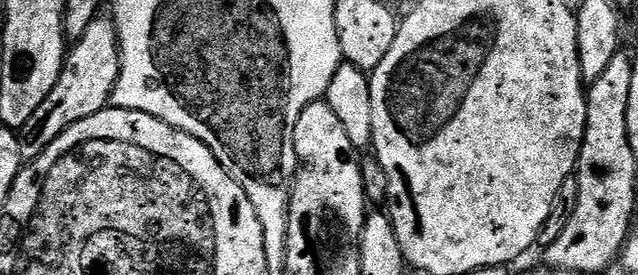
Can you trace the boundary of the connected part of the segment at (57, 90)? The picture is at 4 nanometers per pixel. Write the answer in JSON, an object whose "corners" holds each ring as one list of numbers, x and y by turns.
{"corners":[[97,17,90,21,86,33,71,44,64,57,64,68,50,89,50,97,34,109,30,121,18,129,22,157,26,161,37,159,70,125,82,121,86,117,94,117,94,113,104,110,112,101,114,85,120,76,120,38,116,33,116,23,110,17]]}

